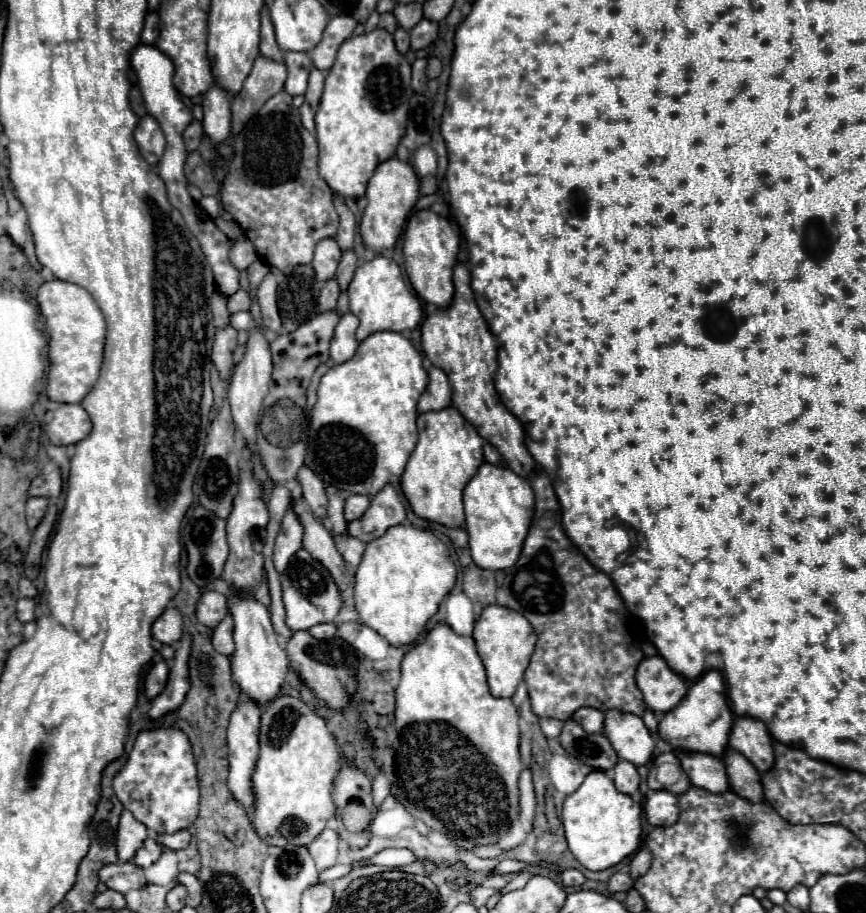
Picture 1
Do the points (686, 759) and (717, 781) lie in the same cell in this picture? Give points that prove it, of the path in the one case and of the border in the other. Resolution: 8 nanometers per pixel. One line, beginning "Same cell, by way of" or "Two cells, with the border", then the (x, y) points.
Same cell, by way of (688, 760)

